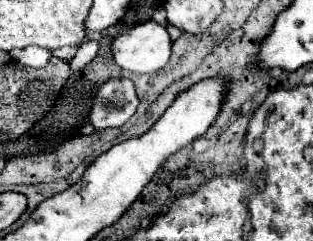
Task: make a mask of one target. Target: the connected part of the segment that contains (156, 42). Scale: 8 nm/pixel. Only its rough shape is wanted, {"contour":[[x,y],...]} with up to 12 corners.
{"contour":[[147,21],[111,39],[113,61],[155,73],[171,55],[165,27]]}

